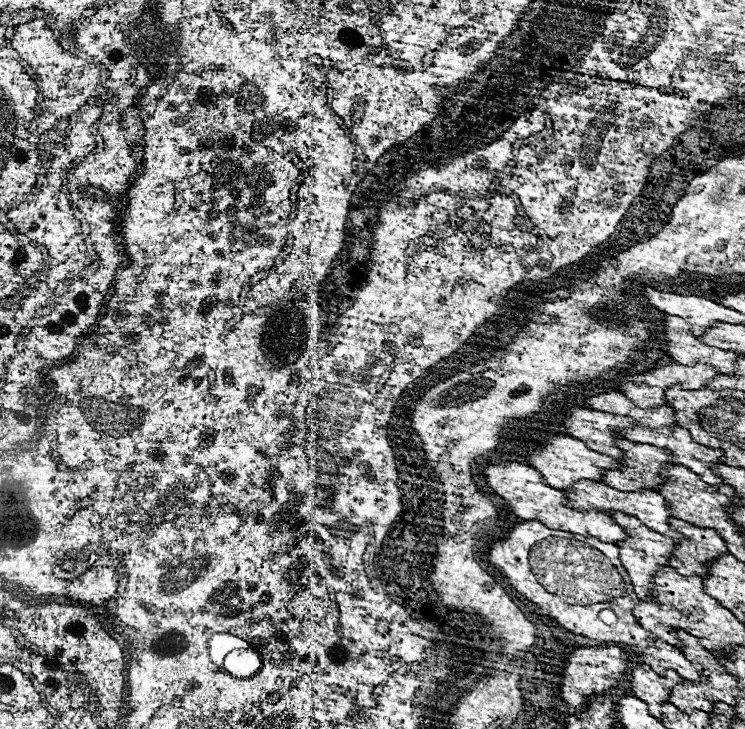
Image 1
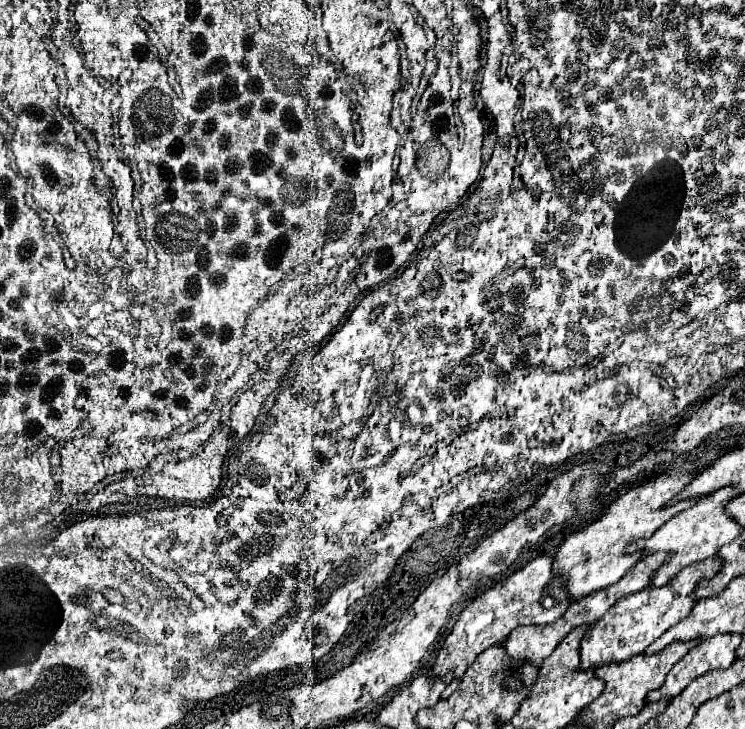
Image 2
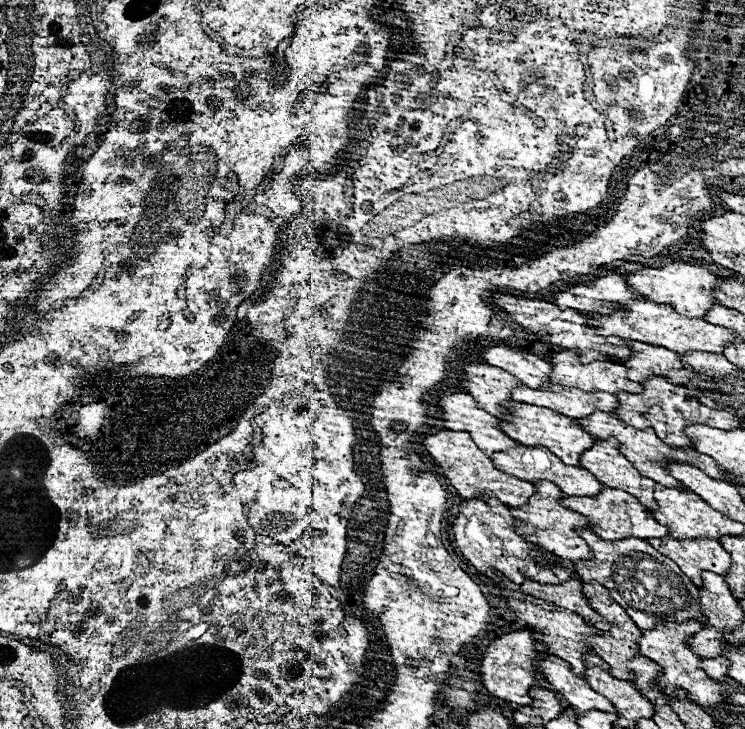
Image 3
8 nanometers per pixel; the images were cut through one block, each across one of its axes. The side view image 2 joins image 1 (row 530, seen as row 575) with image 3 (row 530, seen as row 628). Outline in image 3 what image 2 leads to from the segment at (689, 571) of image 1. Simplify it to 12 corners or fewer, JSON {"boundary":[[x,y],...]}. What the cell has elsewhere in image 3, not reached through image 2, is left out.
{"boundary":[[624,490],[564,496],[604,540],[668,536]]}

